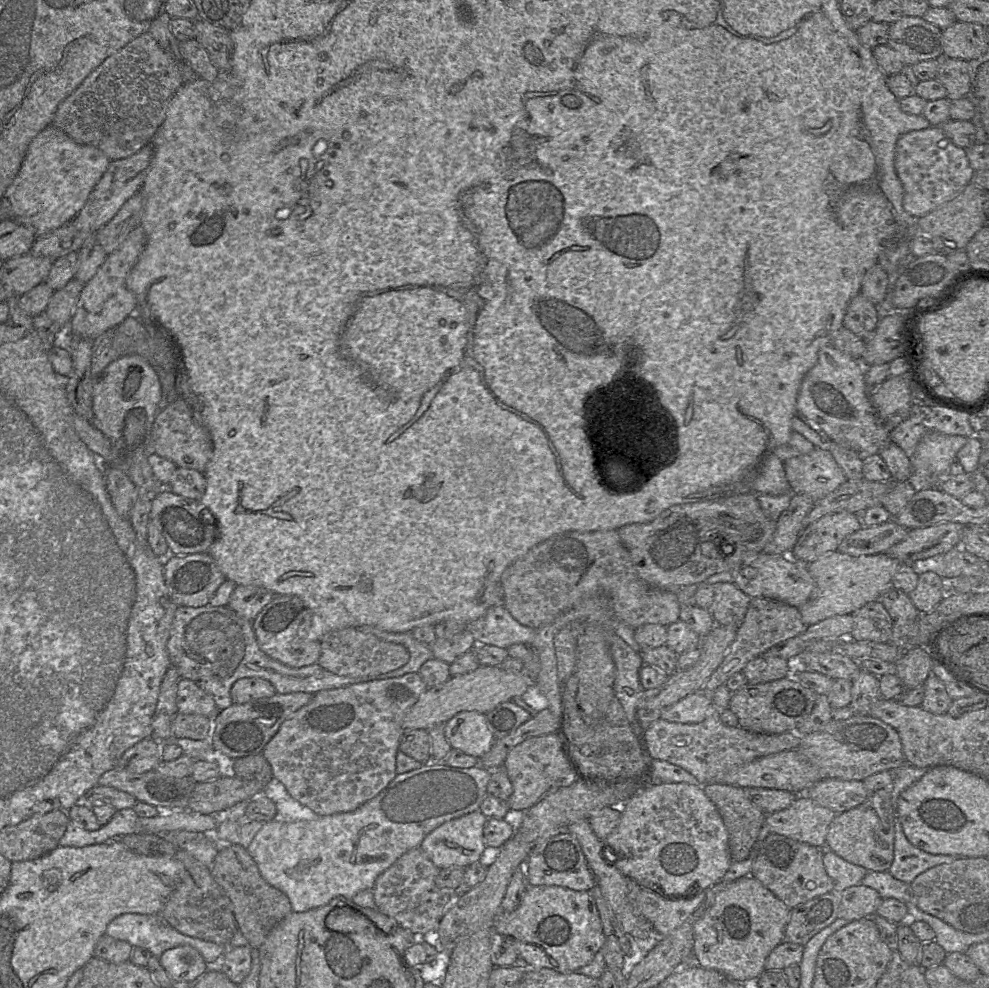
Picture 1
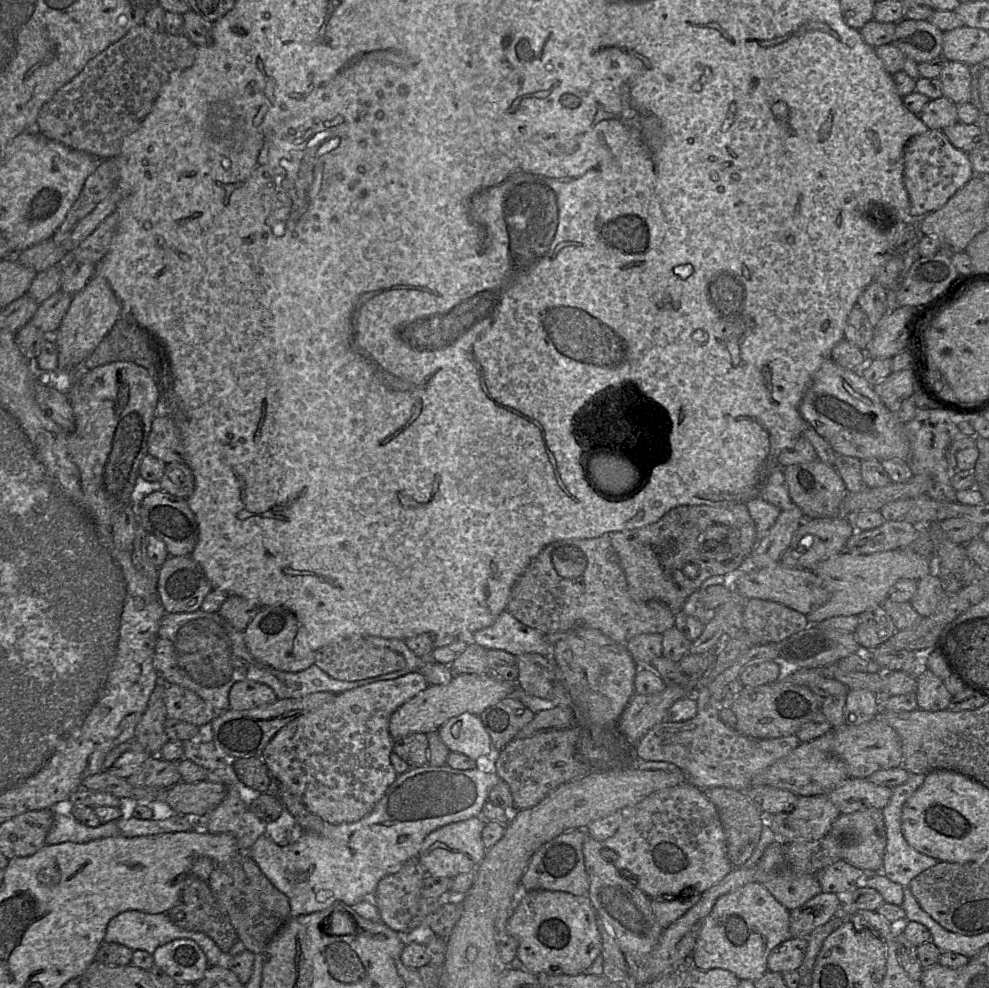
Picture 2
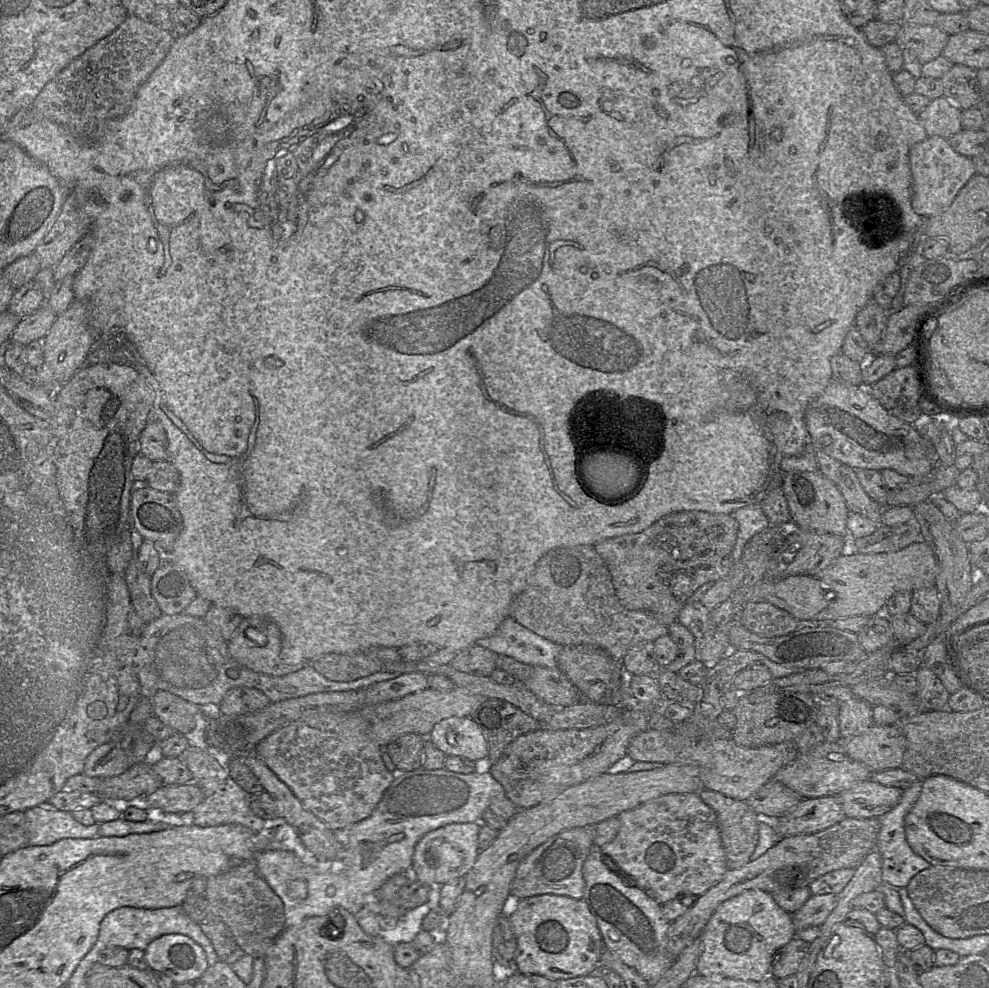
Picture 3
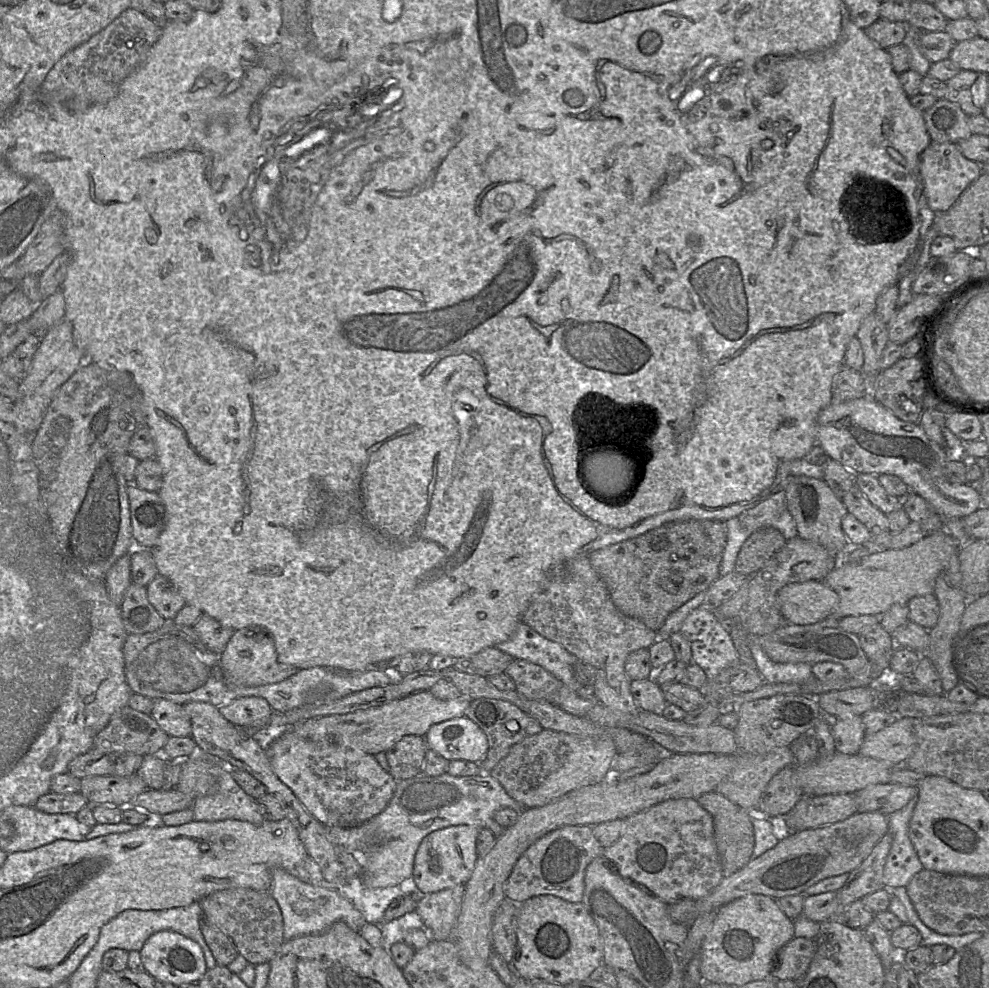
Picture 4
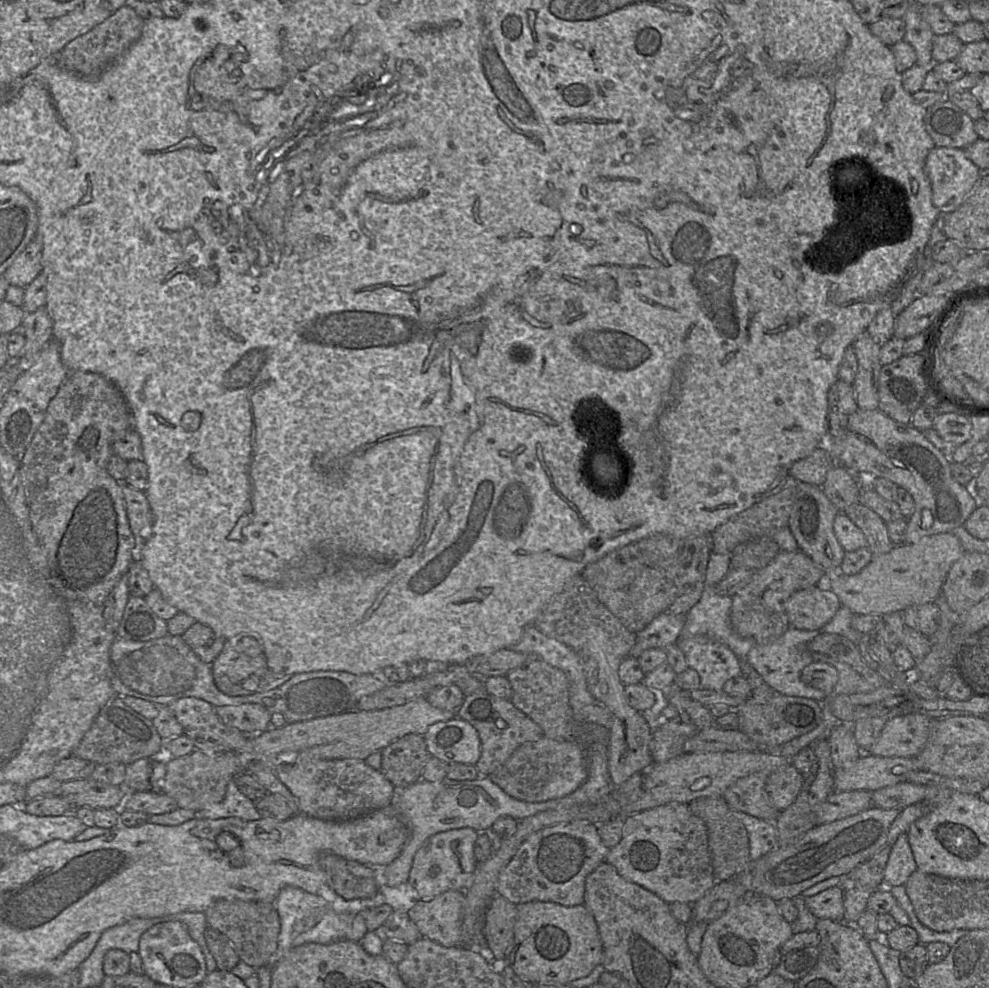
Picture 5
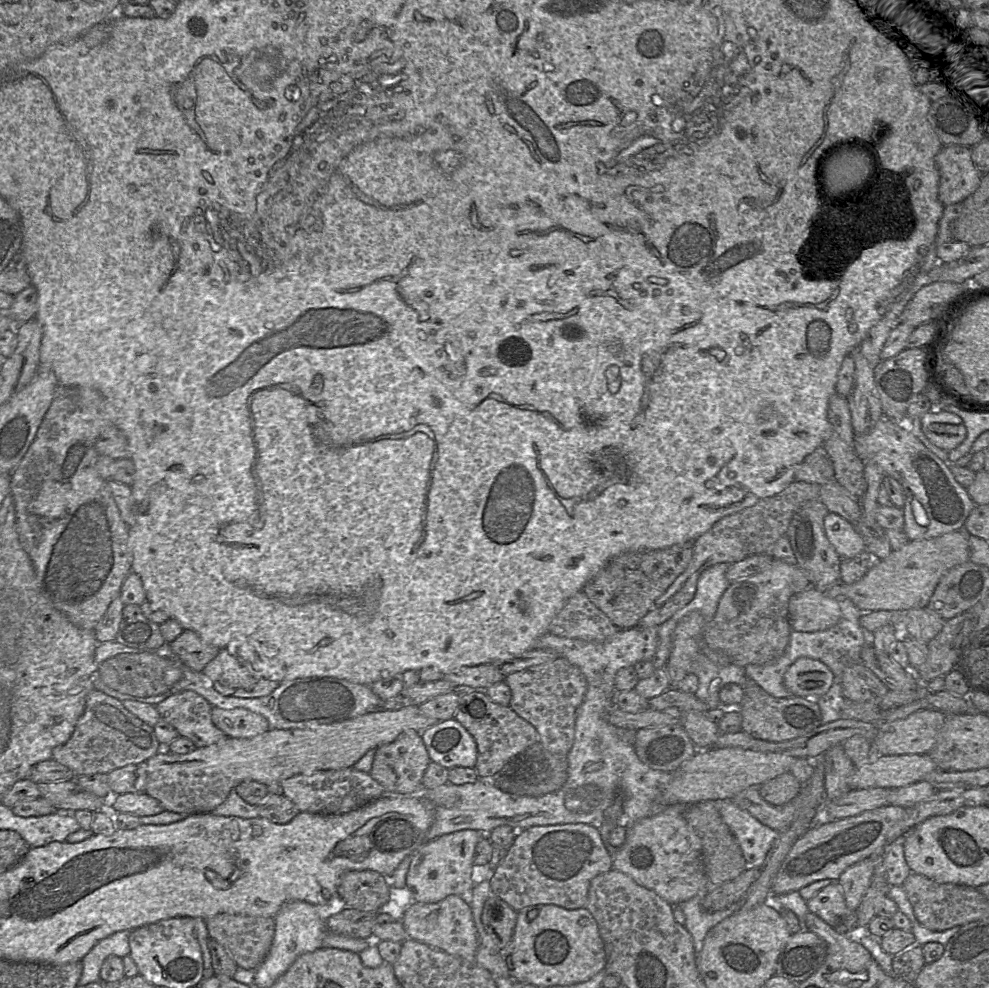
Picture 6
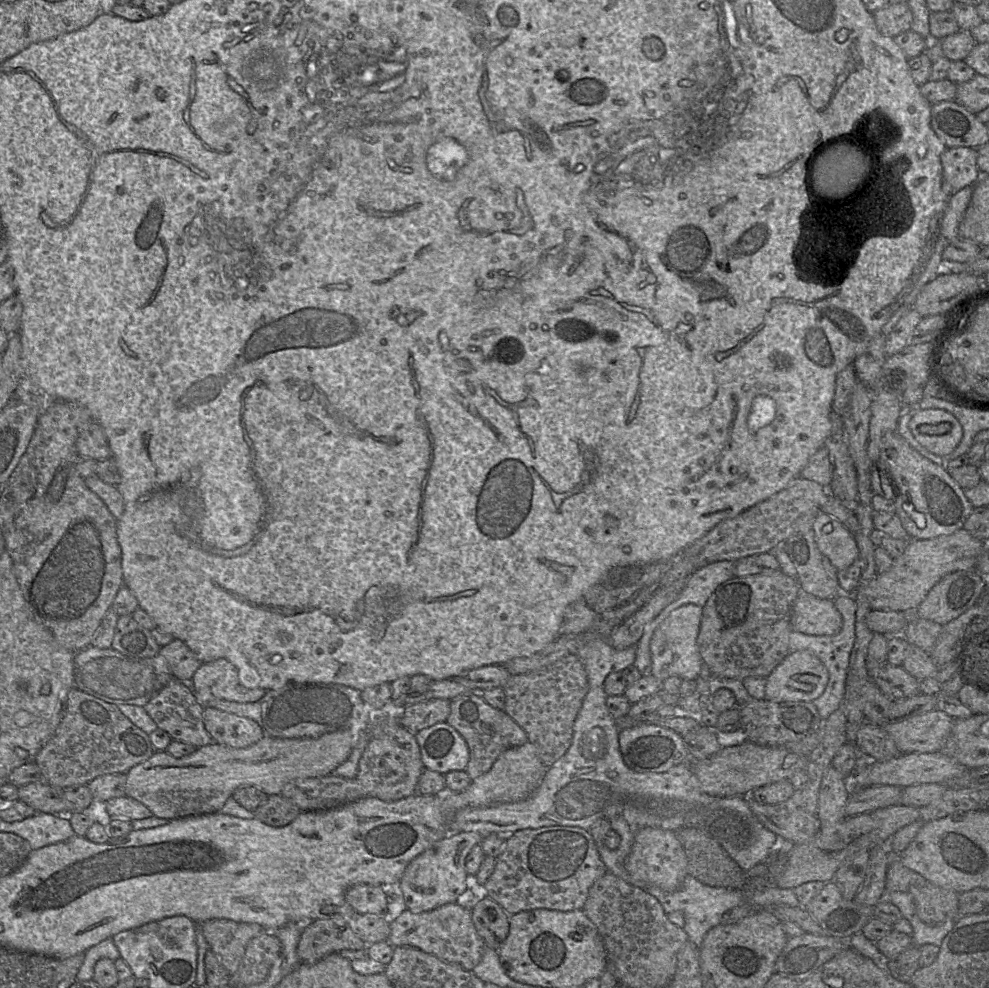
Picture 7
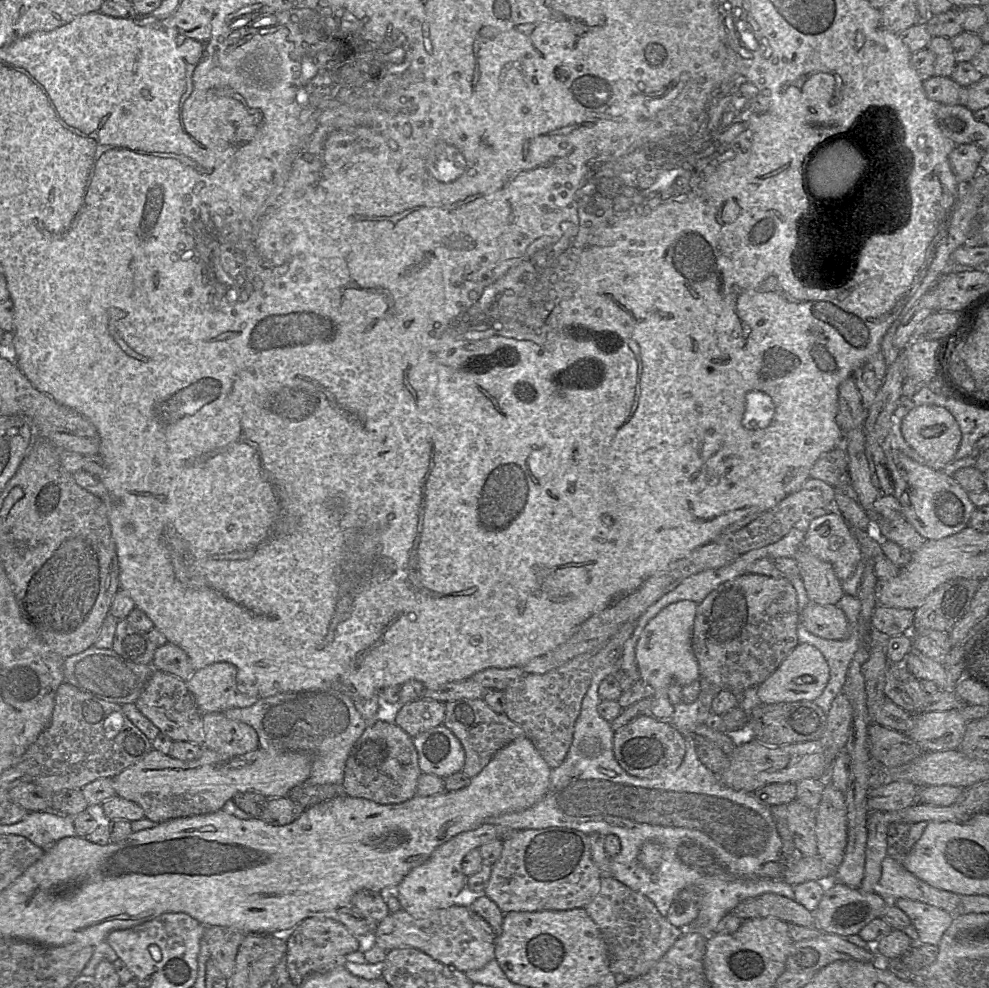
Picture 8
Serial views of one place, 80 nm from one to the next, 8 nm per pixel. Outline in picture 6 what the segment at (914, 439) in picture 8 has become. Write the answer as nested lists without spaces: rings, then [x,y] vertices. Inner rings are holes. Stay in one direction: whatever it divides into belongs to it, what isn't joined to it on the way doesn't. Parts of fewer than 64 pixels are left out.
[[[933,408],[920,418],[920,422],[926,438],[946,451],[960,445],[967,435],[962,418],[943,408]]]

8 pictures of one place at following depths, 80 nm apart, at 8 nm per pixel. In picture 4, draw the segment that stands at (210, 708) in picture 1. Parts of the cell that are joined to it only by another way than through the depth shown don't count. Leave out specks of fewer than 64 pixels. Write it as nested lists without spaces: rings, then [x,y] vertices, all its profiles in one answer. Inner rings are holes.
[[[154,699],[152,718],[169,737],[191,736],[191,720],[182,705],[166,699]]]

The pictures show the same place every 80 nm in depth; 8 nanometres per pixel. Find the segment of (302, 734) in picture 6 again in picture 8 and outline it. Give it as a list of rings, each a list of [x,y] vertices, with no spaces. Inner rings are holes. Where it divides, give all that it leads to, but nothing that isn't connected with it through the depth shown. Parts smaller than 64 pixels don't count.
[[[202,747],[202,753],[200,754],[200,756],[197,759],[194,759],[192,761],[181,761],[175,758],[172,758],[170,755],[163,754],[156,750],[152,750],[139,762],[126,768],[120,774],[113,777],[112,781],[113,781],[113,786],[115,788],[117,796],[120,796],[126,800],[129,800],[138,804],[144,811],[144,817],[158,824],[158,823],[165,822],[165,821],[175,819],[175,818],[214,813],[216,811],[221,810],[223,805],[228,800],[233,799],[233,797],[237,793],[240,793],[240,792],[246,792],[246,791],[256,792],[256,793],[263,795],[267,799],[280,798],[280,797],[287,796],[293,788],[301,786],[302,784],[306,782],[306,780],[309,778],[311,774],[311,769],[312,769],[312,759],[308,754],[303,753],[303,752],[282,751],[276,748],[260,748],[259,747],[256,750],[252,752],[248,752],[244,755],[226,756],[226,755],[221,755],[221,754],[216,753],[215,751],[205,749]]]

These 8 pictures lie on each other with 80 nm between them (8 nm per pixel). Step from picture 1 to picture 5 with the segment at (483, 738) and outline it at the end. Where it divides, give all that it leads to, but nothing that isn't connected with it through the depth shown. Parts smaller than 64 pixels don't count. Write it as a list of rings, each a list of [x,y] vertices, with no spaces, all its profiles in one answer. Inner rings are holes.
[[[458,717],[430,725],[423,738],[430,756],[449,765],[475,765],[481,755],[478,732]]]

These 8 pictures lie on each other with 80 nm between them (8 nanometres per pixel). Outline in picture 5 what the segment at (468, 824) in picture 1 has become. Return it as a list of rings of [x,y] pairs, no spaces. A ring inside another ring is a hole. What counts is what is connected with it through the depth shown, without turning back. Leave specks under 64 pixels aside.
[[[464,827],[439,832],[429,837],[413,858],[407,882],[416,890],[420,900],[430,900],[450,890],[466,890],[476,869],[474,843],[478,832]]]

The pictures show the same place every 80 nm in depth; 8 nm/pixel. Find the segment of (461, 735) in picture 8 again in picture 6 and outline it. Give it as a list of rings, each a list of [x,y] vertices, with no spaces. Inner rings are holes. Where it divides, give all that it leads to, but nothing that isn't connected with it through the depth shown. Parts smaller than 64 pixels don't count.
[[[484,692],[460,694],[454,719],[473,736],[476,742],[477,761],[474,768],[478,779],[492,778],[528,747],[539,742],[539,734],[532,724],[521,718],[510,706],[492,702]]]

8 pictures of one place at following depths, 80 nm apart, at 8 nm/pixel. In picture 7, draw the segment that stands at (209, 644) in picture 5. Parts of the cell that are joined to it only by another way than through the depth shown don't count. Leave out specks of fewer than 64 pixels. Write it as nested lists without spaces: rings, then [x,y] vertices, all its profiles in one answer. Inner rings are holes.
[[[174,639],[162,646],[158,654],[165,658],[172,675],[191,688],[191,679],[203,663],[185,642]]]

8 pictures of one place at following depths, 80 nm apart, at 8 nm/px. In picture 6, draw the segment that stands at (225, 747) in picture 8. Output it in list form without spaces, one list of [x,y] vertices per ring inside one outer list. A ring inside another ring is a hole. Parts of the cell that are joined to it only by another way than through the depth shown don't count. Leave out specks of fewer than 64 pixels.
[[[212,707],[211,718],[214,725],[227,738],[253,738],[267,732],[269,723],[265,717],[243,708],[225,710]]]

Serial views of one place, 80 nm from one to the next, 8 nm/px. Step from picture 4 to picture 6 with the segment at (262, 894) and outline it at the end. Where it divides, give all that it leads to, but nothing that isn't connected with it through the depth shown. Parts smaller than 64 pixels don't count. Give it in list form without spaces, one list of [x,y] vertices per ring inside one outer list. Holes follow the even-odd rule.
[[[217,914],[204,920],[209,937],[224,947],[237,967],[256,970],[267,956],[275,934],[274,917]]]

